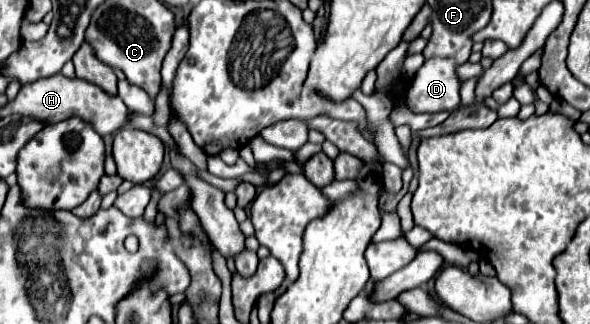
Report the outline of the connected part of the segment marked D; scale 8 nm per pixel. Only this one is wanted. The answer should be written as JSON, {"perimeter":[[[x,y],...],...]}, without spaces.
{"perimeter":[[[436,57],[425,60],[407,89],[407,107],[415,113],[455,110],[461,104],[459,90],[462,84],[457,77],[457,67],[458,63],[452,59]]]}

